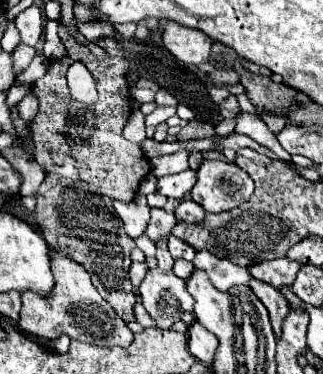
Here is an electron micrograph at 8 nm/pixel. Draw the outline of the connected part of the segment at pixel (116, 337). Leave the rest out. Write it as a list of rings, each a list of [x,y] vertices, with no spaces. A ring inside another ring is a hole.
[[[52,251],[52,257],[52,273],[56,279],[54,291],[48,297],[40,297],[32,291],[22,293],[22,311],[18,321],[22,331],[42,339],[54,339],[60,333],[66,333],[72,339],[88,341],[92,345],[128,347],[134,339],[134,333],[122,319],[118,319],[118,315],[112,315],[112,307],[108,307],[108,303],[94,289],[90,275],[82,267],[78,267],[76,261],[56,251]]]

